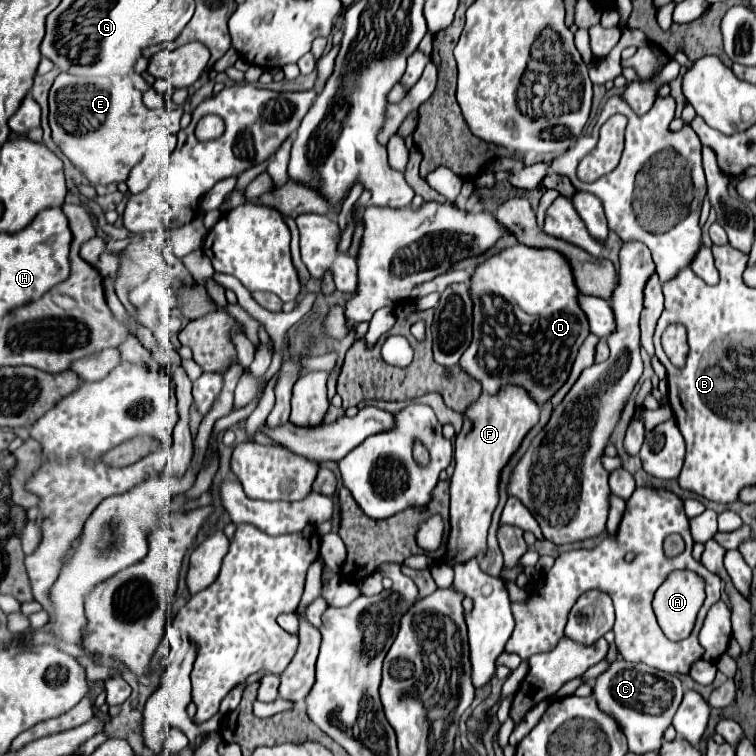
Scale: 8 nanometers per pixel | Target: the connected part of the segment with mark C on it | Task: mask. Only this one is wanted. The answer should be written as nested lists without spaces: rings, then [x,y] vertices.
[[[618,658],[608,666],[606,672],[602,672],[594,680],[592,686],[592,696],[596,698],[600,710],[616,720],[616,724],[628,738],[628,750],[634,754],[646,754],[660,748],[662,734],[672,724],[672,716],[682,702],[682,694],[684,690],[678,676],[650,668],[646,664],[634,664]]]

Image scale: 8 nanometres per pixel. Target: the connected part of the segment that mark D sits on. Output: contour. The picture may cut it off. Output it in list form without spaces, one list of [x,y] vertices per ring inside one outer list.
[[[522,244],[504,248],[486,258],[474,268],[470,278],[472,292],[472,342],[460,358],[460,368],[478,380],[482,392],[498,394],[502,386],[520,386],[528,390],[536,404],[548,402],[568,380],[576,352],[584,338],[590,334],[588,320],[578,306],[578,288],[572,278],[568,260],[556,250],[536,250]]]

